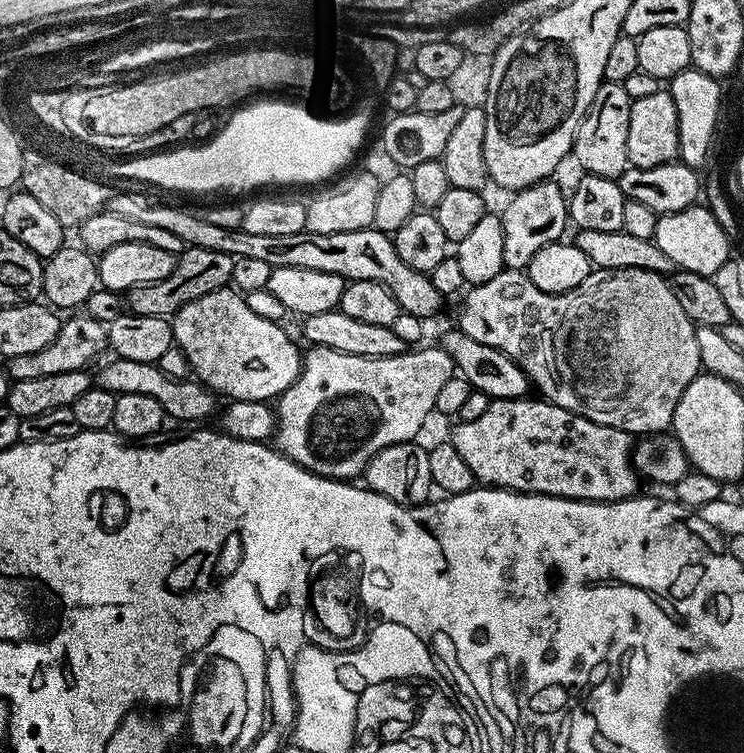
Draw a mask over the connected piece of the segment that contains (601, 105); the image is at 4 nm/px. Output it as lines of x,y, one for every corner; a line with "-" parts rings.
605,82
601,84
598,94
594,94
594,102
590,102
588,113
578,126
576,140
571,150
571,153
577,155
582,162
587,175
619,178
630,167
626,134
630,134
632,102
633,100
626,94
623,83
620,82

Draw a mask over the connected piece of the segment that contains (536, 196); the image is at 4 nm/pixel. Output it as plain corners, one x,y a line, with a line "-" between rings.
552,178
531,184
528,188
519,189
516,196
504,212
499,213
502,222
502,258
505,269
524,270
527,269
530,258
542,250
542,246
559,241
564,232
564,227
569,227
568,202
566,192
561,185
555,183

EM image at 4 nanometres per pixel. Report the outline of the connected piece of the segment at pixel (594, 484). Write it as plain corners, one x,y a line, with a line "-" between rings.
543,398
532,399
492,400
488,405
488,409
478,418
474,418
474,422
460,420
457,423
457,428
453,430
452,436
450,436
450,443
454,446
454,450
458,450
458,454
462,454
462,458
466,461
466,466
470,466
470,470
474,470
477,481
481,485
490,488
508,488
512,492
533,492
539,496
561,496
562,498
570,498
571,500
599,500
601,502
628,500
632,496
637,495
639,488
636,487
642,484
642,480
635,466
632,464
634,440
629,433
618,430
617,428
611,428
610,426
602,426
598,422
590,422
570,410
562,410
558,406
548,403

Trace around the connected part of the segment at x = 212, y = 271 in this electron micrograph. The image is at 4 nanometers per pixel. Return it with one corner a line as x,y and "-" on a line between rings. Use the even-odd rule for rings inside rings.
185,247
176,256
174,270
166,278
149,284
139,284
126,293
126,308
131,314
146,314
146,318
171,318
182,306
202,298
206,294
227,288
232,284
234,257
219,250

